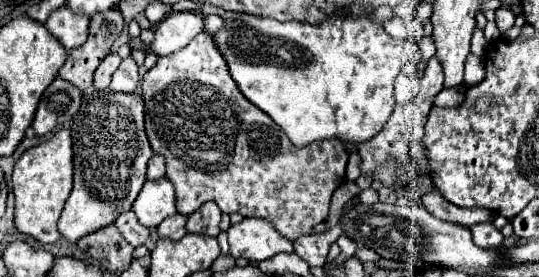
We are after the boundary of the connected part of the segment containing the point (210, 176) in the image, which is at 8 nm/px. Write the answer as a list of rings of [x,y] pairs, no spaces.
[[[199,33],[181,51],[159,57],[157,65],[145,73],[141,87],[145,101],[145,131],[153,151],[167,161],[167,179],[175,185],[177,211],[181,215],[189,215],[203,203],[215,201],[223,213],[241,213],[243,217],[269,221],[291,241],[313,233],[315,225],[327,219],[331,195],[345,179],[345,165],[349,159],[345,143],[337,139],[313,141],[313,145],[297,149],[269,115],[239,93],[209,33]]]

